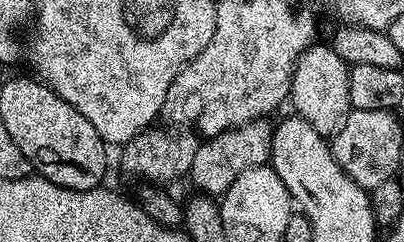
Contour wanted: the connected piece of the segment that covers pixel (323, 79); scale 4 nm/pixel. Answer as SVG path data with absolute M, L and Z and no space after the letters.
M329 44L309 46L293 68L293 79L289 85L289 98L295 109L296 117L307 120L315 132L326 136L336 134L341 121L351 109L351 84L349 83L350 64L336 54Z

